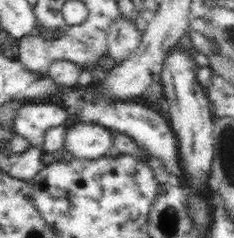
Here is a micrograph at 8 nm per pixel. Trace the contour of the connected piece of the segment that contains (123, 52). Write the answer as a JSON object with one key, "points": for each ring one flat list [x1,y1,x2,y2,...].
{"points":[[121,16,113,20,113,24,107,28,108,56,120,63,131,56,133,47,141,42,143,32,137,29,134,22]]}

